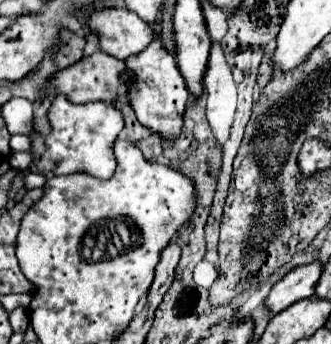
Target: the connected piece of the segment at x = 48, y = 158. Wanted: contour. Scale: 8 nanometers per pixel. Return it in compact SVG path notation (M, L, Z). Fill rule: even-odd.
M56 97L46 117L52 131L42 135L32 127L30 133L30 153L34 159L28 169L32 173L48 175L52 171L52 175L88 173L96 179L112 177L116 171L116 155L112 153L112 143L124 129L124 115L116 107L102 101L86 103L80 107L60 107L60 97Z

